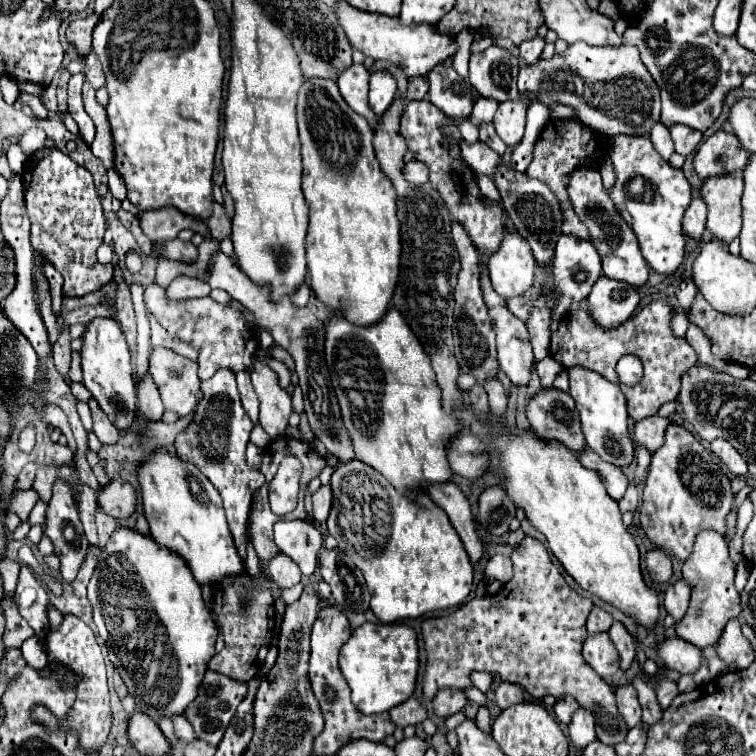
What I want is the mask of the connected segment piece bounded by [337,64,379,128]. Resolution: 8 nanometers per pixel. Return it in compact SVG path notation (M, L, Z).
M353 64L349 68L345 68L345 72L341 72L341 76L337 78L339 84L339 92L345 98L345 102L363 118L367 118L369 126L375 128L377 126L377 116L373 116L373 112L367 106L367 86L369 86L369 72L365 70L363 64Z

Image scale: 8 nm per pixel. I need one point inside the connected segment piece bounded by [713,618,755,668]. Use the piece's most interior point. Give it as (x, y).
(732, 648)

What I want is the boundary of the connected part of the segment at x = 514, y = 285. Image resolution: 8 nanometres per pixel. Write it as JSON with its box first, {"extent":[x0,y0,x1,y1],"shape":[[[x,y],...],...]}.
{"extent":[489,234,535,300],"shape":[[[505,234],[499,250],[489,258],[493,290],[505,300],[525,296],[533,286],[535,258],[519,234]]]}

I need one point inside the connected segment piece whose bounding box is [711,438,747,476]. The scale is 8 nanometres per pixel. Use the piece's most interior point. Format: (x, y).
(721, 448)

